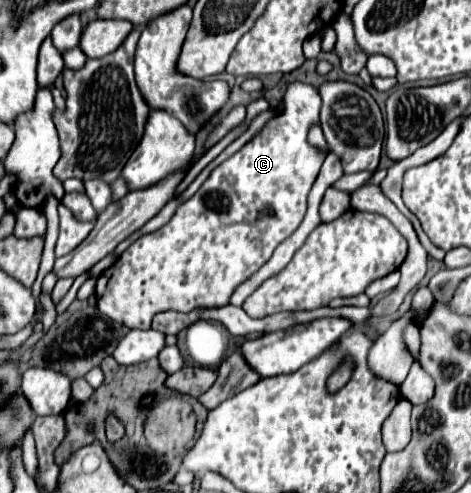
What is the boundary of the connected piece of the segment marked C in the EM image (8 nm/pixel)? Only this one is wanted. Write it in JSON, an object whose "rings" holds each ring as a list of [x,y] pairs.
{"rings":[[[294,82],[288,86],[284,102],[284,112],[276,114],[260,134],[256,134],[232,158],[222,162],[200,190],[176,208],[166,226],[138,238],[118,262],[100,274],[96,280],[98,310],[128,328],[148,330],[158,312],[192,312],[194,308],[216,308],[228,304],[234,288],[268,262],[276,246],[302,222],[306,212],[306,192],[310,192],[324,162],[324,152],[312,148],[306,140],[310,126],[318,122],[322,106],[318,90],[310,84]]]}

